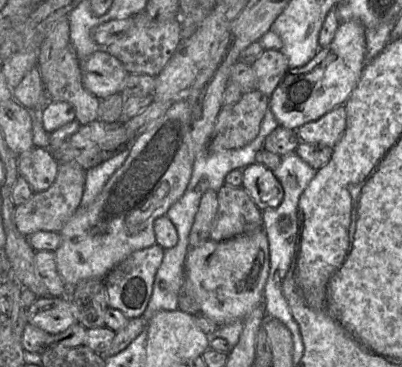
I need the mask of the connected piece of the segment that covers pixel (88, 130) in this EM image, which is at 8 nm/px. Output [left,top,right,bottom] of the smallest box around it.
[48,119,131,170]

